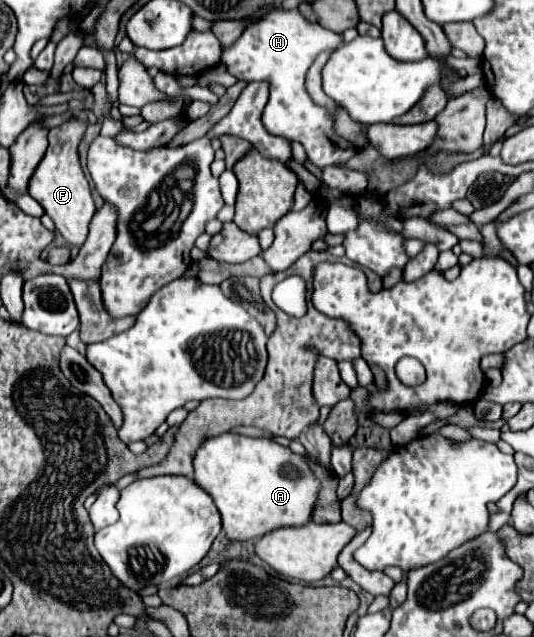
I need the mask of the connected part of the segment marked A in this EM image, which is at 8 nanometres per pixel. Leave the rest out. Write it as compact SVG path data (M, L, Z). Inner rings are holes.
M231 432L207 438L193 458L193 468L193 482L213 498L223 520L223 530L231 540L255 540L259 534L275 530L275 526L301 526L303 522L311 520L313 502L319 492L319 480L313 476L303 456L293 454L289 448L279 446L269 438L249 438Z

